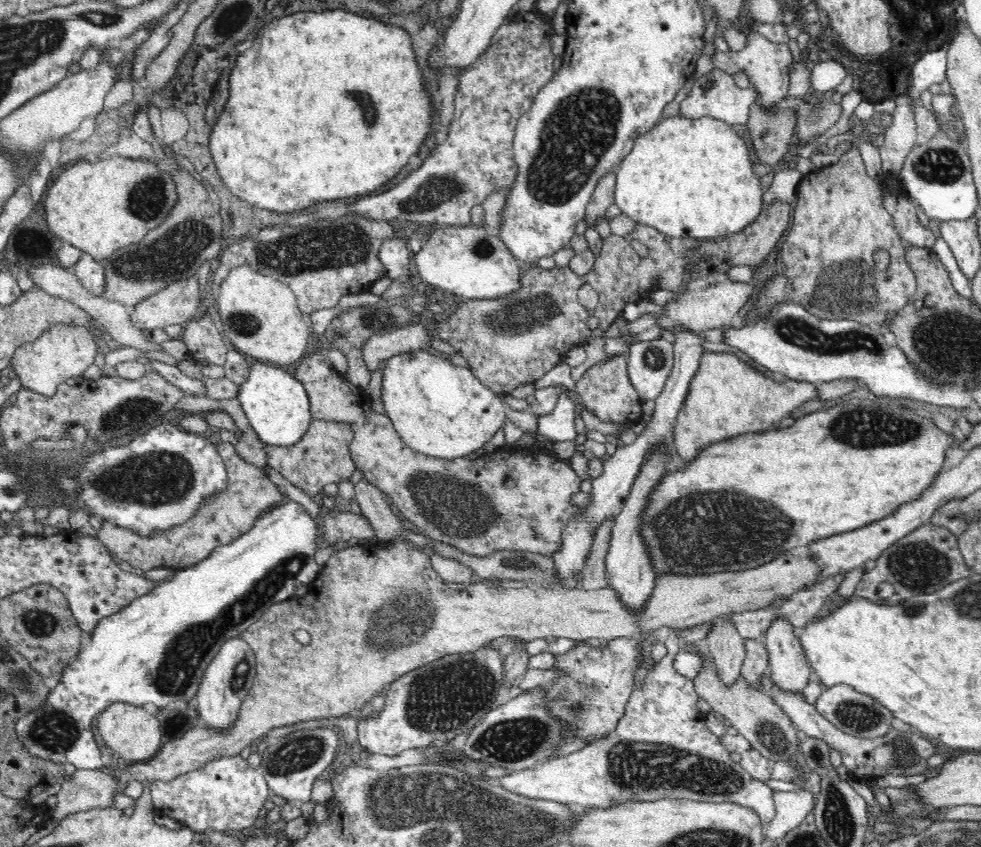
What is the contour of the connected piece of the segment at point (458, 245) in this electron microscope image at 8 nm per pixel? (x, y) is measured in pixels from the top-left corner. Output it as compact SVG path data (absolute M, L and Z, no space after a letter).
M436 228L424 252L416 258L418 272L426 284L440 286L448 294L466 300L498 300L518 294L524 288L522 270L508 246L486 228Z

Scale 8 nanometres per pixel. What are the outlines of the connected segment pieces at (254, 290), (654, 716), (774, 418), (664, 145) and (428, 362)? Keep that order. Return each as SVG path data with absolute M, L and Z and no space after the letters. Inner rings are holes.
M240 266L240 268L234 268L222 280L222 286L218 288L218 296L220 296L220 300L218 300L220 302L220 316L212 316L212 320L214 320L216 328L232 342L234 350L238 350L240 354L248 356L250 360L258 358L260 362L272 362L274 366L294 366L294 368L308 354L308 344L312 338L308 324L304 320L302 310L298 308L296 296L282 282L268 278L268 276L262 276L248 266Z
M662 658L658 666L648 670L638 682L626 702L624 716L618 720L616 728L606 740L596 740L586 744L584 750L560 758L554 762L544 762L532 770L520 770L498 780L498 786L512 792L512 796L524 796L528 800L556 802L562 806L606 806L616 800L696 800L696 804L740 804L754 810L760 822L770 824L776 816L776 804L772 802L772 790L768 790L760 780L754 780L738 760L728 752L726 744L714 736L708 726L704 726L704 716L698 710L698 700L702 696L696 692L694 684L676 672L674 658Z
M702 354L698 372L694 374L686 394L686 406L676 416L674 448L682 460L694 462L698 454L712 444L744 434L772 432L782 424L782 416L792 416L804 404L816 400L816 396L816 386L810 382L778 380L772 374L758 372L734 354Z
M710 116L698 120L700 122L692 124L680 118L672 118L662 126L640 134L632 152L618 166L616 202L618 208L622 208L622 214L630 216L642 226L658 230L668 238L682 242L718 242L742 234L754 222L758 222L760 214L768 208L762 198L770 180L756 174L756 154L752 154L748 142L736 134L734 126Z
M414 354L414 356L392 356L388 370L386 370L386 382L384 382L384 402L386 412L396 428L398 436L406 446L416 450L422 456L428 458L440 458L440 460L454 460L454 458L468 458L472 454L482 452L498 432L504 432L508 414L506 406L498 398L496 392L492 392L476 374L468 368L452 366L450 362L430 356L430 354Z

